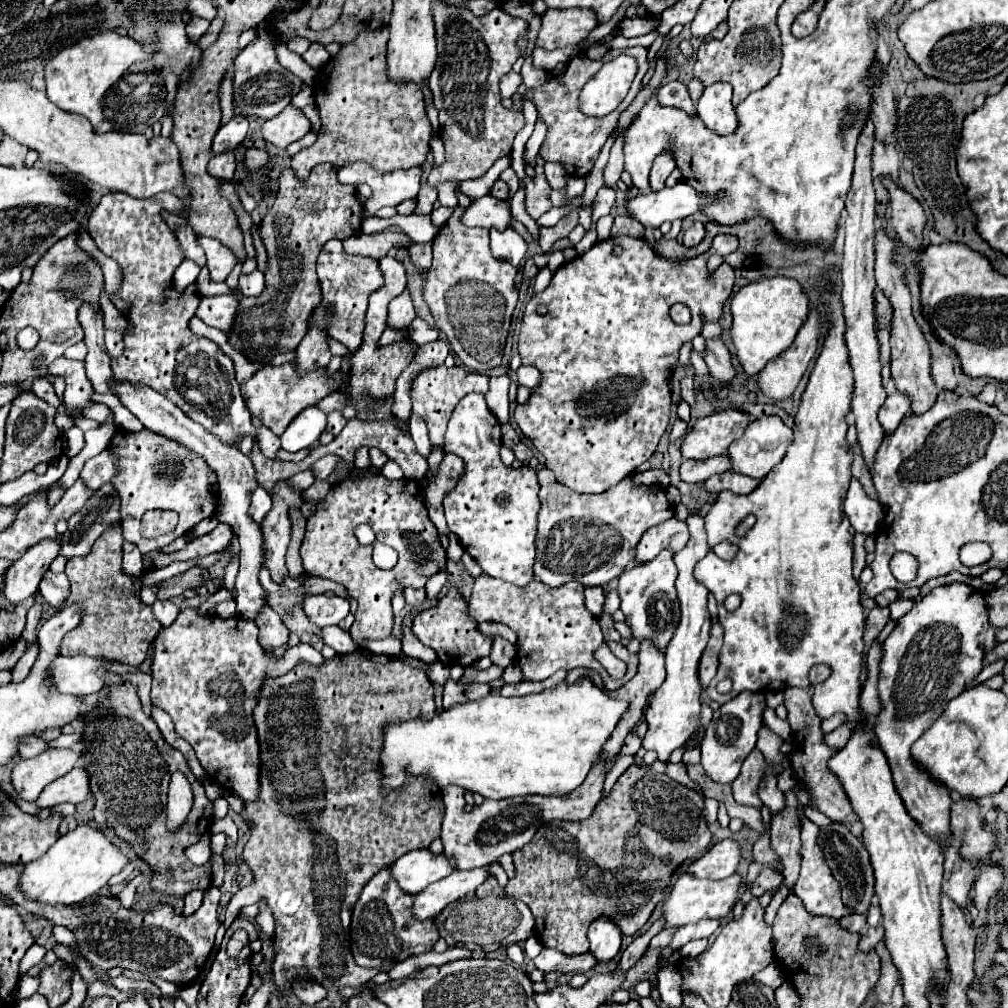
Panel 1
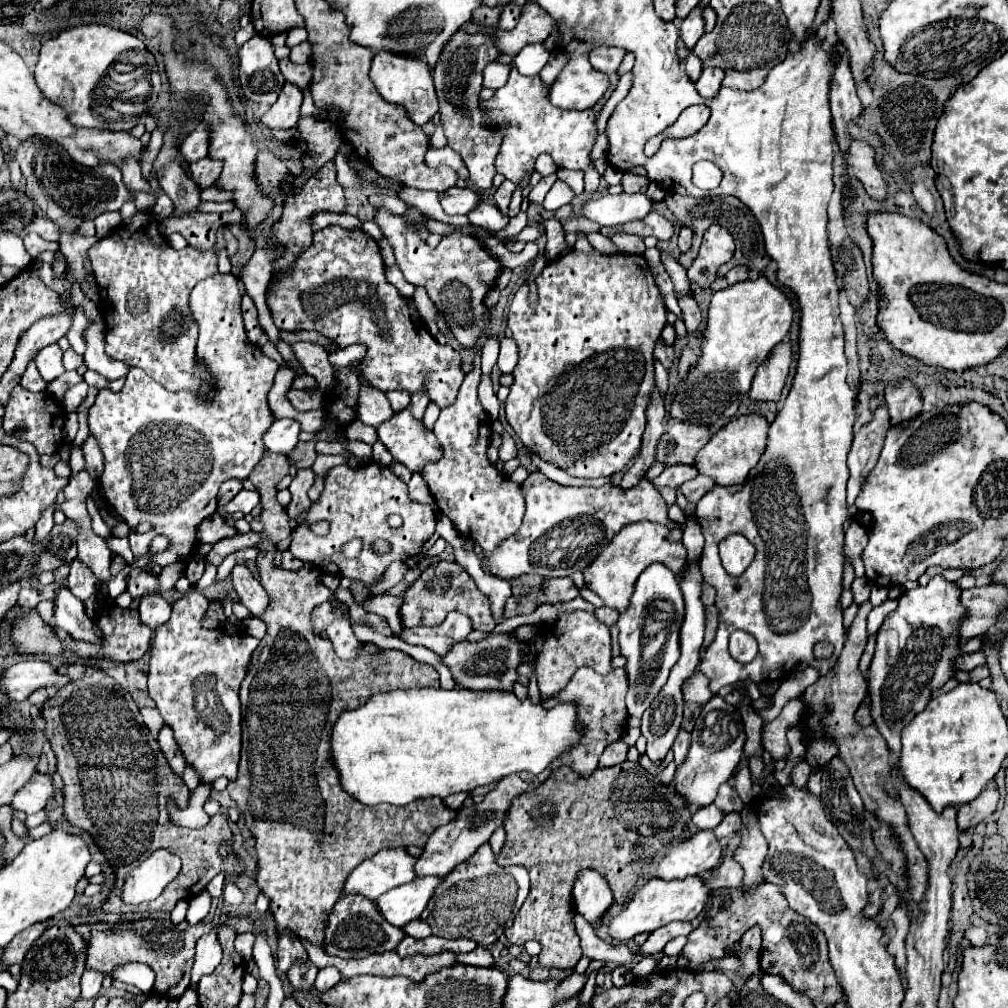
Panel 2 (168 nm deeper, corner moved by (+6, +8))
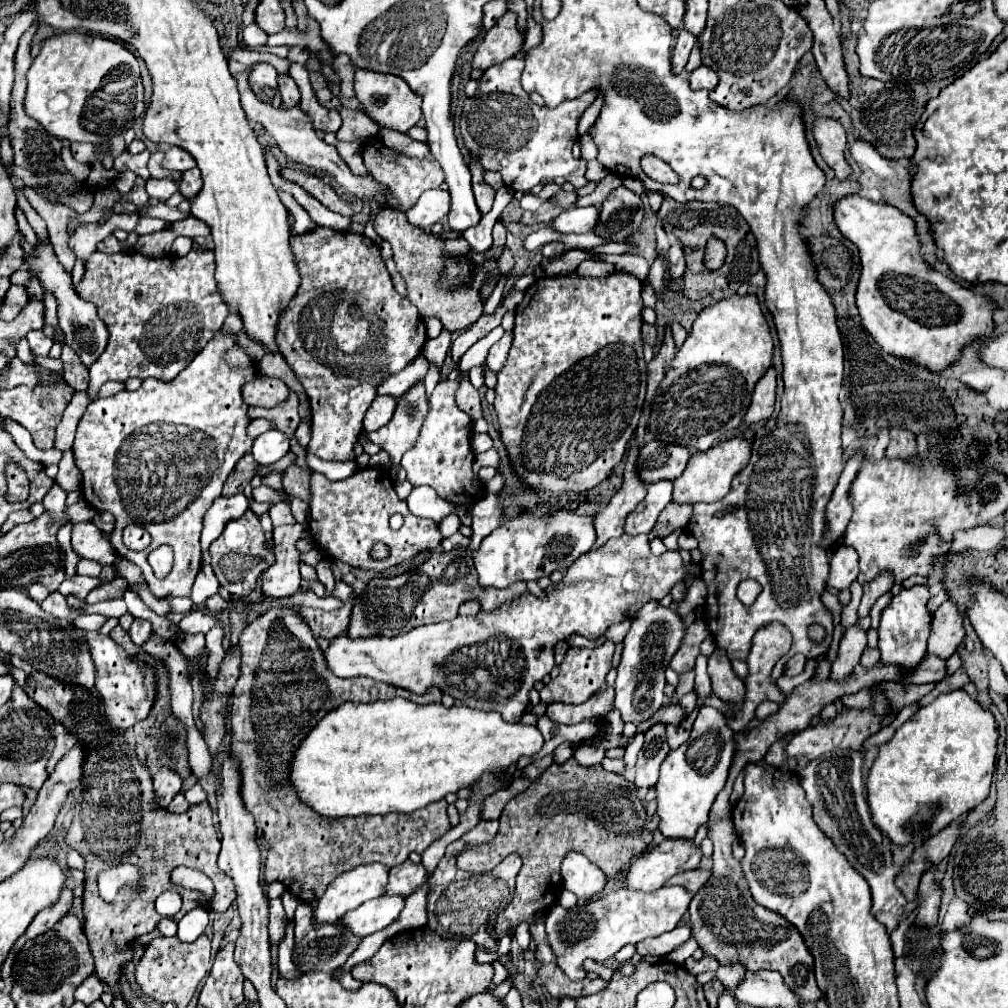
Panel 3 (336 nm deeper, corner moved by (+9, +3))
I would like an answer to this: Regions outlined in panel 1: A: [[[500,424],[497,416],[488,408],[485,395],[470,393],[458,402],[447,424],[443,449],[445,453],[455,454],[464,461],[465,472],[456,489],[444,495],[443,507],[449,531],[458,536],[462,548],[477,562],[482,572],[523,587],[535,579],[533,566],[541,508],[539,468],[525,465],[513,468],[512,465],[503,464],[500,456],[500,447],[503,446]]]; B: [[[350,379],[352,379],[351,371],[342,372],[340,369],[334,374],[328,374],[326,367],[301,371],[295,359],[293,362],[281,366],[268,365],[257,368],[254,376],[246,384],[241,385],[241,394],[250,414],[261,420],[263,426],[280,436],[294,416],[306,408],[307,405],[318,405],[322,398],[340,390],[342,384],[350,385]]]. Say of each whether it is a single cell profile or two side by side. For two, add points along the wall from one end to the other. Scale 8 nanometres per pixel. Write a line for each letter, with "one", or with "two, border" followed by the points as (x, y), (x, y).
A: one
B: one

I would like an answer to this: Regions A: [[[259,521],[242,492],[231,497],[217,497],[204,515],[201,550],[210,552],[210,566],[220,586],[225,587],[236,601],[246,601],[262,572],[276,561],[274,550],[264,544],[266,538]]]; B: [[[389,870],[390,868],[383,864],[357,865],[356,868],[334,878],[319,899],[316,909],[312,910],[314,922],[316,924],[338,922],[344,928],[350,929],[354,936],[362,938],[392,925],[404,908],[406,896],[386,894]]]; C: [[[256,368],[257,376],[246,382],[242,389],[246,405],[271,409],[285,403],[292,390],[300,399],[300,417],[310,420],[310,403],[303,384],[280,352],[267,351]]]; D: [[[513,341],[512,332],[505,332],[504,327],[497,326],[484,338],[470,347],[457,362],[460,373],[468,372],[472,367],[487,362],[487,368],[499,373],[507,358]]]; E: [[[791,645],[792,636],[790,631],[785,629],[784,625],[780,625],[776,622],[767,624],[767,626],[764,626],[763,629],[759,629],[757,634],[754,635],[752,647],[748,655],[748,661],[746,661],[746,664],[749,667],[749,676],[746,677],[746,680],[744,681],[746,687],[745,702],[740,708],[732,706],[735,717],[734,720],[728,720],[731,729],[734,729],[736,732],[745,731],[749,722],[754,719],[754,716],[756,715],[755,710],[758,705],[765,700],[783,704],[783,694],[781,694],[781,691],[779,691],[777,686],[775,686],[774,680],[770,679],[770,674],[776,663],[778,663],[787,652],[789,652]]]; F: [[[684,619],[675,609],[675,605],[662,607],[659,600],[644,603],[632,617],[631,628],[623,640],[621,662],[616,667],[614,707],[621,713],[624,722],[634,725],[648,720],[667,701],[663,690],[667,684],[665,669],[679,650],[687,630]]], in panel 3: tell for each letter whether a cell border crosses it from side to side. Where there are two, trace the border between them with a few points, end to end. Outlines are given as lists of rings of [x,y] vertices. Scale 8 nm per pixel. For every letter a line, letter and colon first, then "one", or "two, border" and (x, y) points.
A: two, border (248, 509), (239, 517), (231, 520), (222, 529), (210, 543), (208, 551)
B: two, border (386, 894), (365, 900), (355, 908), (350, 909), (339, 922)
C: two, border (258, 372), (261, 371), (267, 376), (278, 378), (290, 389)
D: two, border (505, 332), (488, 349), (485, 357), (486, 360)
E: one
F: one

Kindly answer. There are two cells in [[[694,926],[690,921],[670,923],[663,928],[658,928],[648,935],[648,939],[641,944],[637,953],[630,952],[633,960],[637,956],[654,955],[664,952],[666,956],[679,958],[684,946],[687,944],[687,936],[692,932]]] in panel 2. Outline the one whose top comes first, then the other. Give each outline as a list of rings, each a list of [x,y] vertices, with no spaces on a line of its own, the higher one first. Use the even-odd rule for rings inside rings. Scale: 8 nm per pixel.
[[[680,921],[679,923],[670,923],[663,928],[658,928],[654,932],[648,935],[648,939],[641,944],[637,953],[630,952],[630,956],[633,960],[636,960],[637,956],[654,955],[659,952],[663,952],[667,942],[678,937],[688,936],[694,926],[690,921]]]
[[[683,935],[678,936],[670,940],[670,942],[667,942],[663,952],[666,956],[679,958],[686,944],[687,944],[687,936],[683,936]]]

